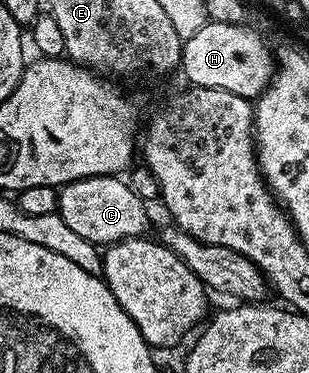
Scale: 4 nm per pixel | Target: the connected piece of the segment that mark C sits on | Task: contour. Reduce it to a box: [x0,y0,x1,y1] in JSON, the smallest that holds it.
[57,176,149,247]

